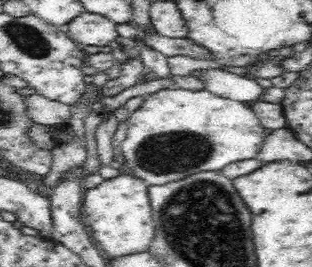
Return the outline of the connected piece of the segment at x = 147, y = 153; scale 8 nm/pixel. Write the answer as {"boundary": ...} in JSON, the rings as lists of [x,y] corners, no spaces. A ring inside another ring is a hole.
{"boundary":[[[171,88],[144,97],[141,107],[130,114],[117,148],[133,176],[155,185],[179,181],[187,173],[221,172],[229,163],[255,159],[265,139],[265,128],[249,103],[219,97],[205,89]]]}

